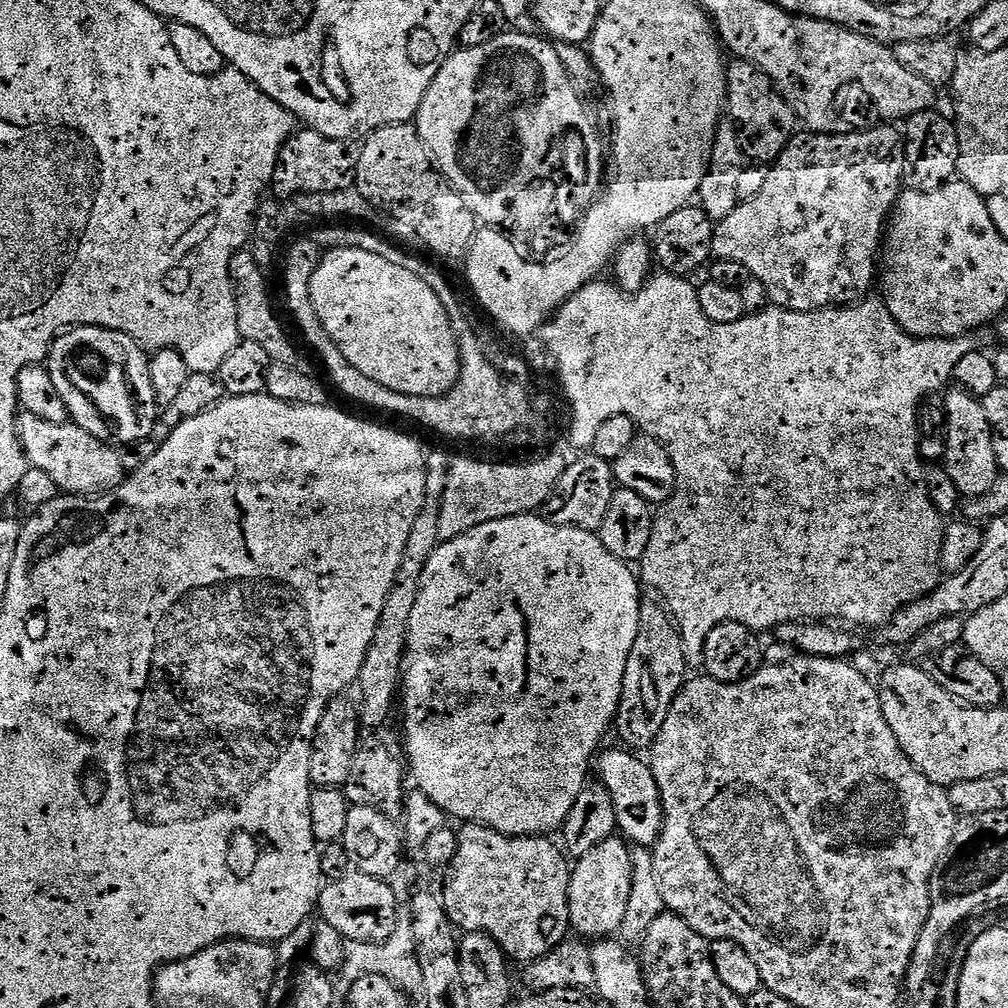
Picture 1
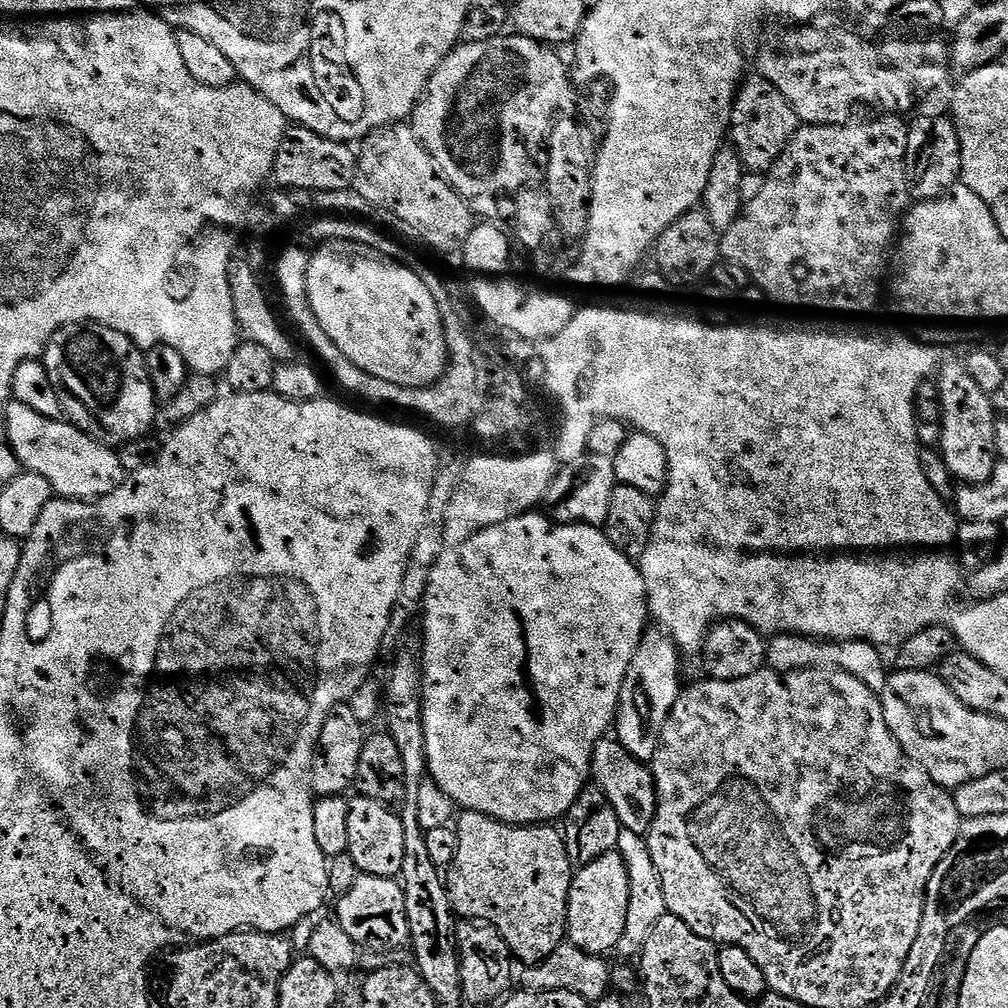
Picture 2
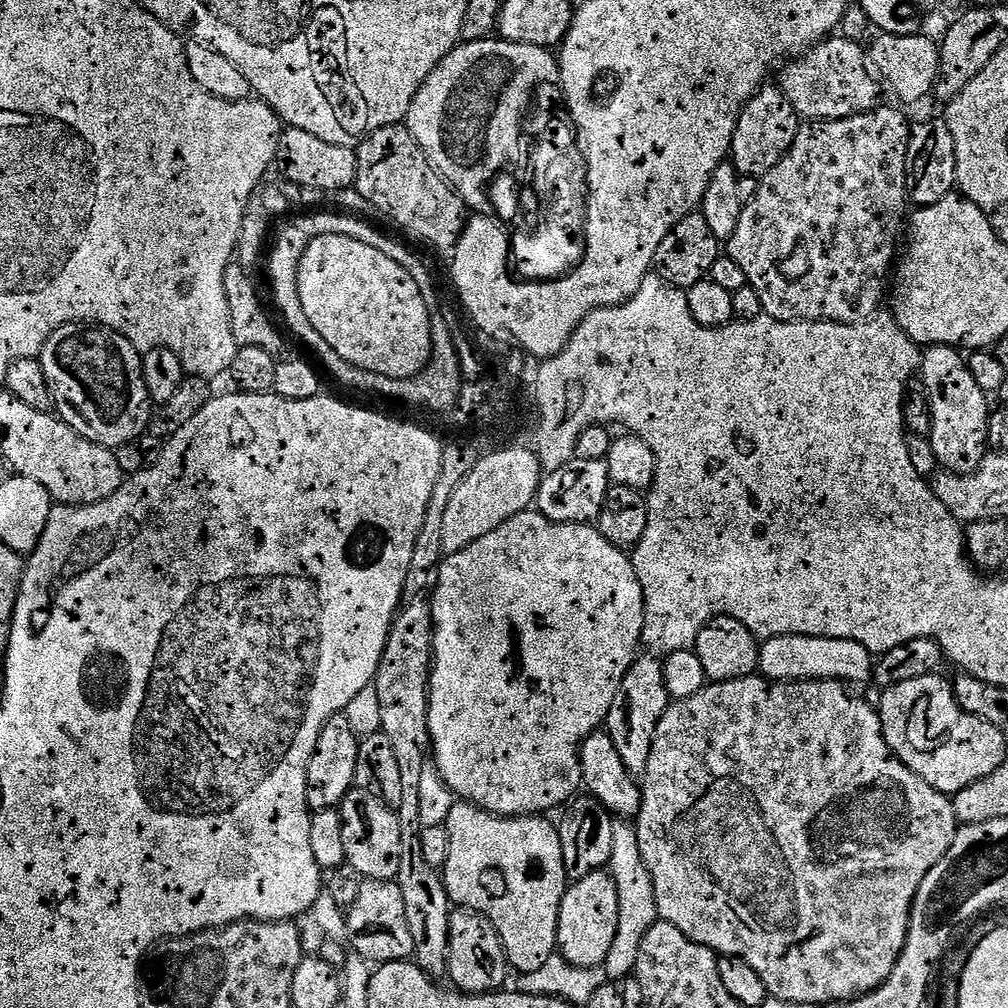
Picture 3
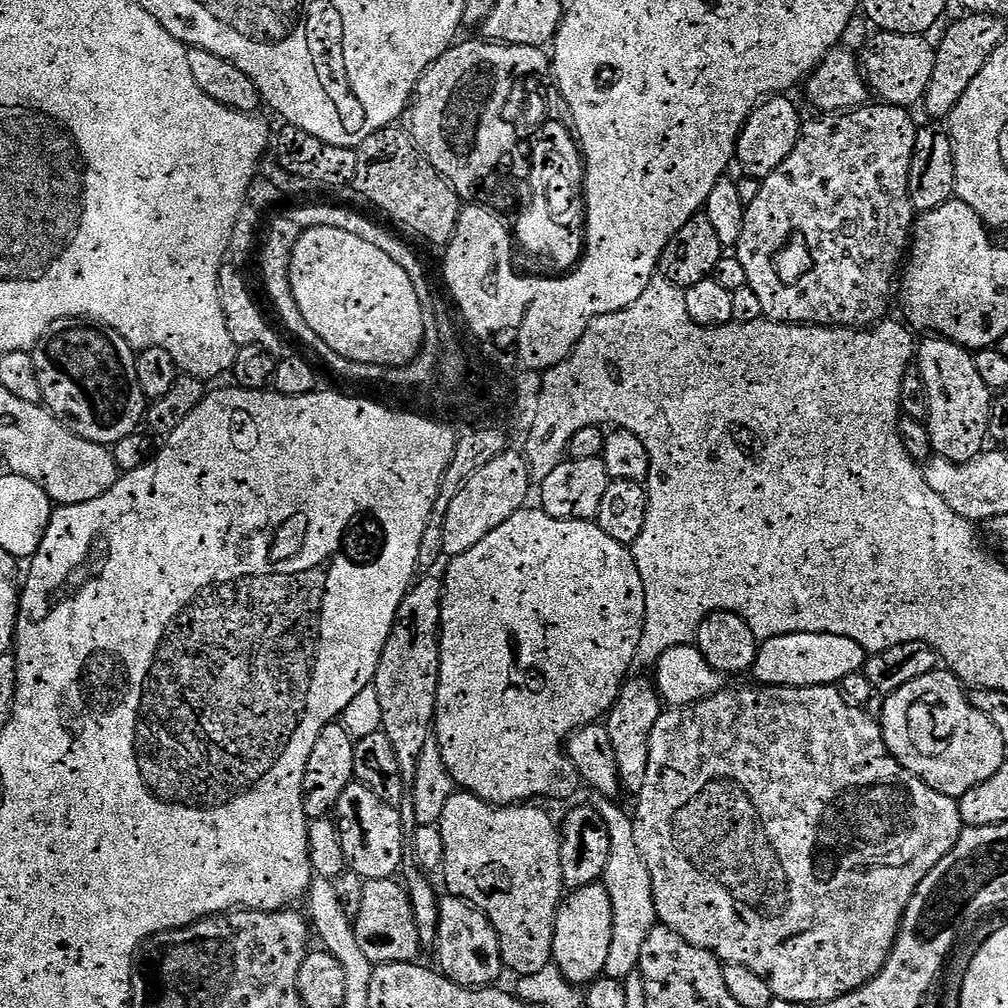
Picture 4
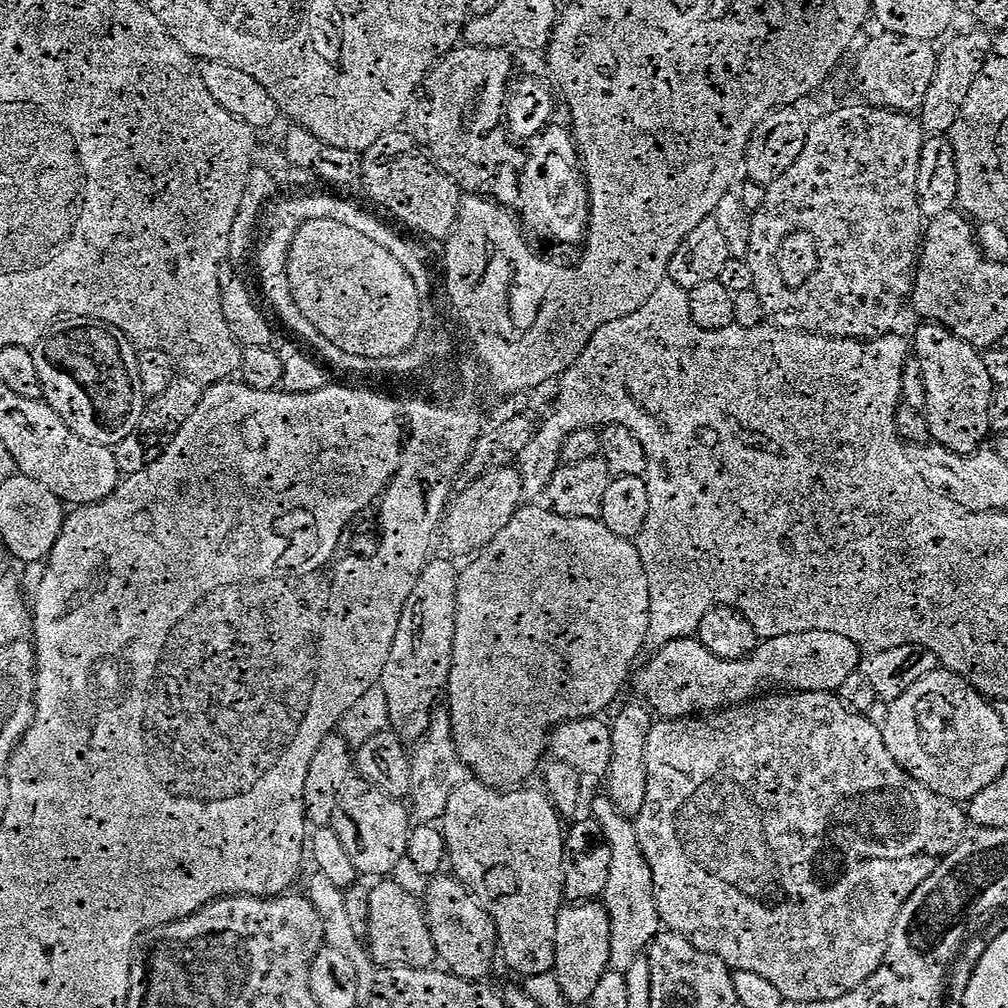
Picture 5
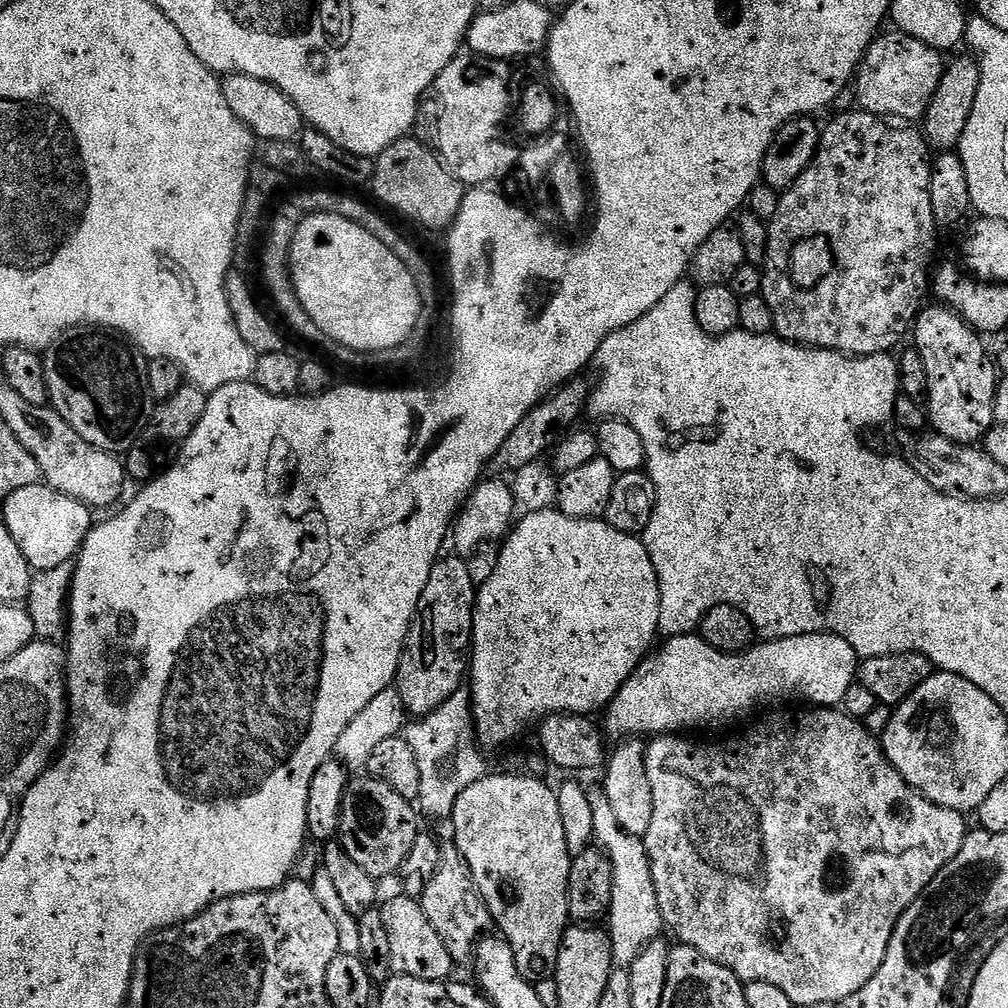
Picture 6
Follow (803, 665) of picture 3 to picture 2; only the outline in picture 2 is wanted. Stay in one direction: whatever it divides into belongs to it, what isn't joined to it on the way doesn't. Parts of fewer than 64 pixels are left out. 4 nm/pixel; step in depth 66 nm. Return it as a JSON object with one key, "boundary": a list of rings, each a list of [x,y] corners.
{"boundary":[[[776,634],[768,644],[767,667],[773,672],[797,672],[799,668],[841,668],[854,678],[866,682],[874,693],[886,690],[889,669],[884,669],[884,660],[880,657],[881,649],[877,645],[869,644],[866,640],[842,640],[839,642],[821,642],[807,636],[793,636],[791,634]]]}

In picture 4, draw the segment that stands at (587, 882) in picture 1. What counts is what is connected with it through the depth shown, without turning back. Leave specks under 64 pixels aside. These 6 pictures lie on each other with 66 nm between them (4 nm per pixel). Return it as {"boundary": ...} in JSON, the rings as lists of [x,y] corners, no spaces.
{"boundary":[[[603,883],[582,886],[567,893],[556,911],[556,929],[552,943],[552,958],[562,975],[572,984],[587,986],[601,979],[614,938],[614,906]]]}

